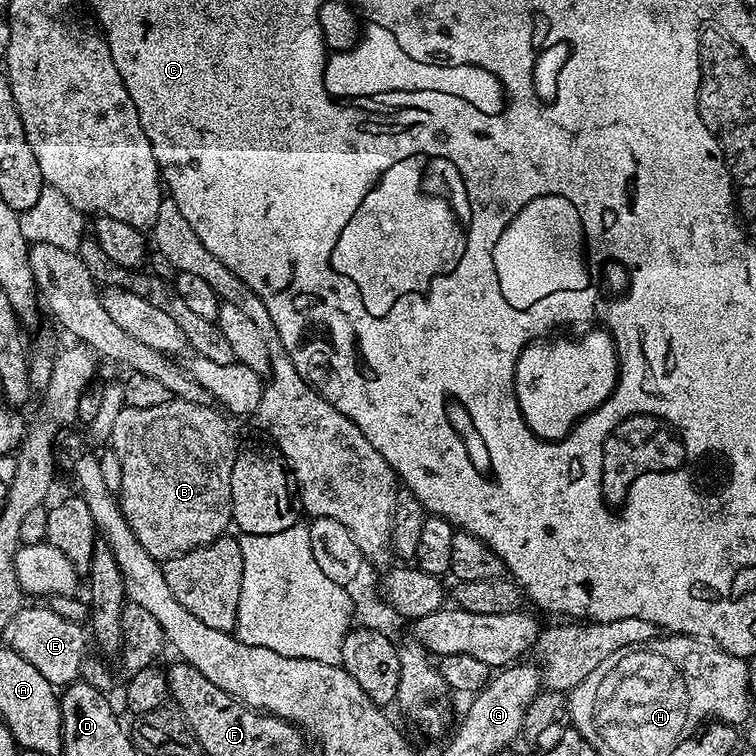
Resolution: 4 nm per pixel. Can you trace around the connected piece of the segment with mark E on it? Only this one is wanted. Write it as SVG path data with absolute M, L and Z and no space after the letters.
M21 607L14 618L2 629L3 643L10 650L17 651L22 658L26 658L53 686L67 686L77 683L81 679L82 669L85 667L84 655L90 648L90 636L80 624L67 620L60 612L52 608Z

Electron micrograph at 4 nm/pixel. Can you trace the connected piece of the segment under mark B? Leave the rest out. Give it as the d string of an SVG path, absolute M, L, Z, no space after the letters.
M173 398L162 406L126 406L115 419L110 447L118 454L118 462L122 462L122 486L118 490L120 509L138 542L146 546L146 554L155 560L163 562L206 546L225 535L233 523L230 474L234 474L238 443L228 425L229 417L215 410L218 411L208 404Z

